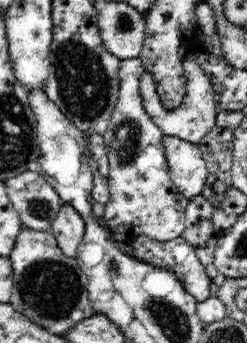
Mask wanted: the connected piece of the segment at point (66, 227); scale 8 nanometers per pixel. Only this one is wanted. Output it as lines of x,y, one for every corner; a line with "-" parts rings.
63,203
52,222
50,231
55,235
57,244
66,257
75,257
84,230
85,223
81,215
71,205

